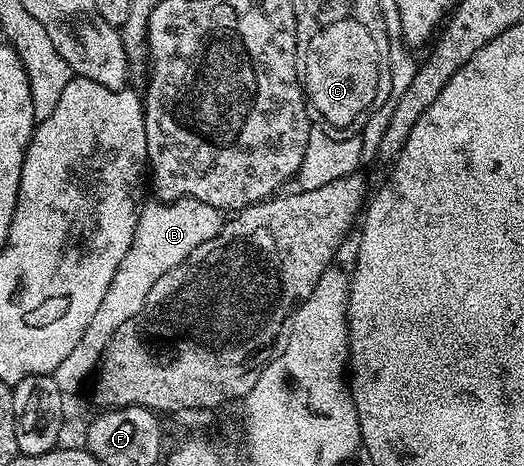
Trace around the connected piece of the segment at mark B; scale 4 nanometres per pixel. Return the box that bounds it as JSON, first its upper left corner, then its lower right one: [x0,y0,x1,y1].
[53,197,225,390]

